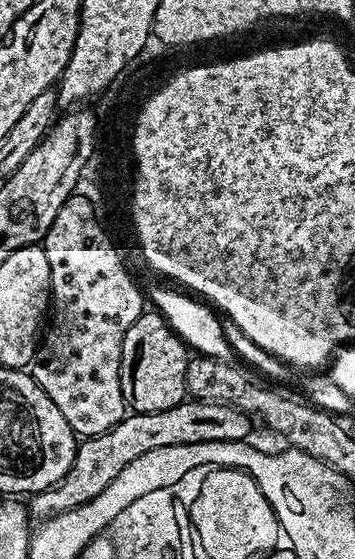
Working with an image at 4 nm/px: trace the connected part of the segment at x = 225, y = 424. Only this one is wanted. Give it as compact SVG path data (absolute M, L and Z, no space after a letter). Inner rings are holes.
M196 400L180 402L175 404L175 408L167 408L163 412L126 413L123 421L115 424L115 428L96 434L94 438L84 439L78 445L67 476L32 495L28 499L27 509L34 519L54 518L56 514L74 510L95 500L95 496L99 496L99 492L103 492L103 488L107 488L107 484L111 484L111 480L115 480L115 476L119 476L119 472L123 472L127 464L137 462L139 456L144 456L146 452L155 452L155 448L176 447L179 444L243 442L250 437L248 434L252 432L253 426L255 427L254 419L227 404Z

